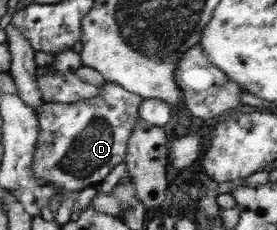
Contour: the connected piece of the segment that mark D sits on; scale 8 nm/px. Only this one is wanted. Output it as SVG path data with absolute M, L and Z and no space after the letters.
M105 82L101 85L100 92L92 98L75 103L42 103L37 110L40 132L33 160L35 177L44 181L44 184L50 184L68 192L74 192L74 190L80 192L97 186L119 162L125 159L131 132L139 122L138 113L142 101L143 98L140 95L120 85Z

